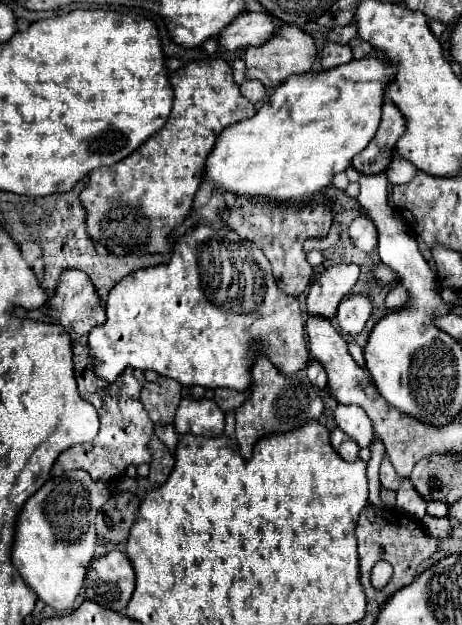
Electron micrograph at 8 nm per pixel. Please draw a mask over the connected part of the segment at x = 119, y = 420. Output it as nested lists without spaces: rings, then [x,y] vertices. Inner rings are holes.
[[[130,397],[126,401],[126,409],[102,409],[100,415],[100,431],[94,437],[92,443],[76,445],[60,453],[52,467],[52,477],[62,475],[68,469],[84,469],[88,471],[94,479],[117,479],[123,476],[128,465],[142,465],[150,463],[150,451],[148,451],[148,441],[152,435],[152,421],[138,397]]]

